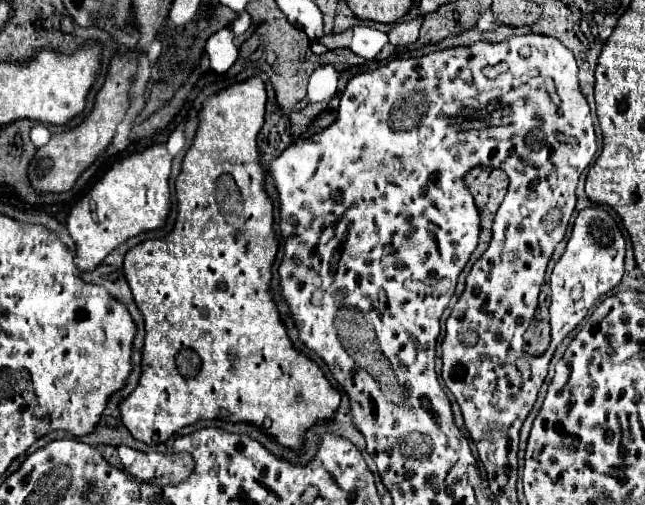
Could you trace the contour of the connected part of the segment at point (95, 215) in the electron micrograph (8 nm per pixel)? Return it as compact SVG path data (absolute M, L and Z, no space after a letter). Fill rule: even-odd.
M150 145L144 151L130 153L116 161L70 209L68 231L76 245L78 269L92 271L128 237L164 225L170 211L170 167L172 155L166 151L166 145Z

